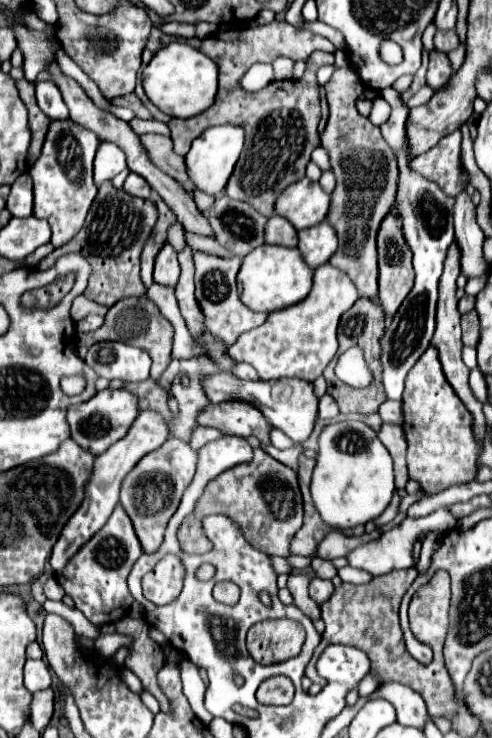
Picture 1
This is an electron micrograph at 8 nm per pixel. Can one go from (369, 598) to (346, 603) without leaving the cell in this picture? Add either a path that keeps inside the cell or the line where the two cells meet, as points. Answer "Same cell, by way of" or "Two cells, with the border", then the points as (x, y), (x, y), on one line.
Same cell, by way of (361, 608)

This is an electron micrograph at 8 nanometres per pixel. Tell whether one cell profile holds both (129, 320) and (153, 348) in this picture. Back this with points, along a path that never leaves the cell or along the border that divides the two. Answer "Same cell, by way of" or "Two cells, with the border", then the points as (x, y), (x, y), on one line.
Same cell, by way of (142, 336)

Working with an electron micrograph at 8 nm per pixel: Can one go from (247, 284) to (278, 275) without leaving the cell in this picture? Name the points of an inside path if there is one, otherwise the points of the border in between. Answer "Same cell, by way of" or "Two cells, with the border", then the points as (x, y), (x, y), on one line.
Same cell, by way of (263, 279)

